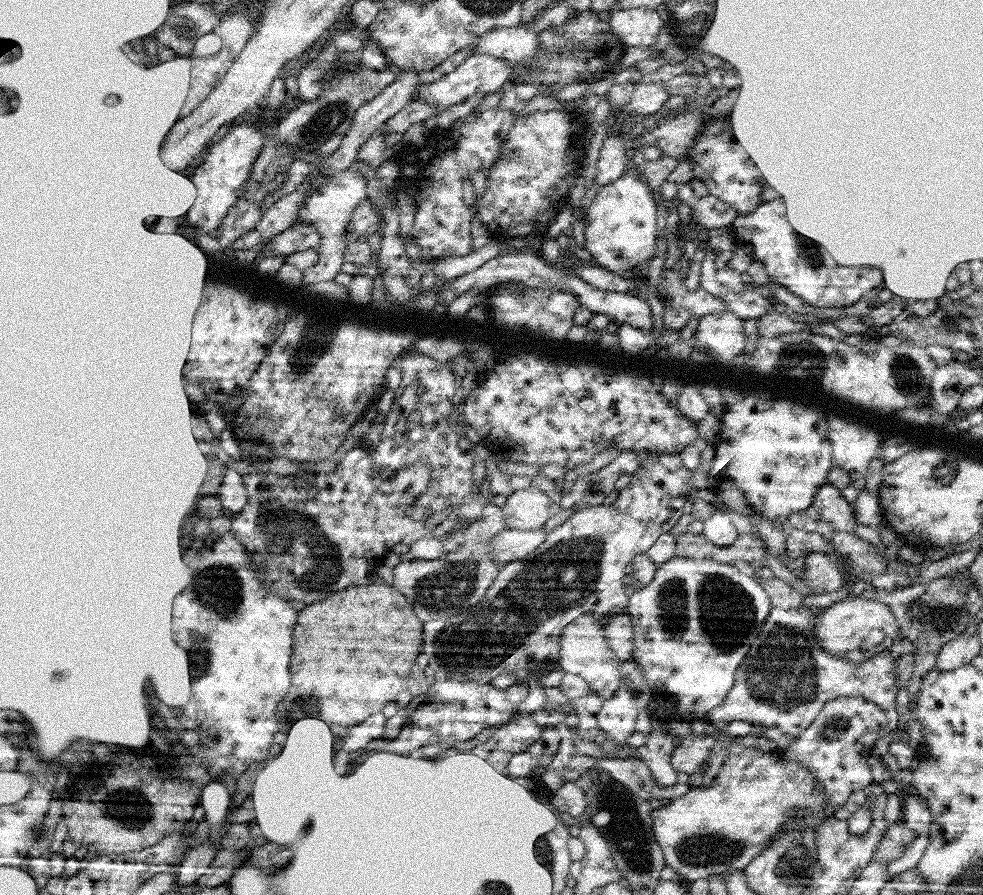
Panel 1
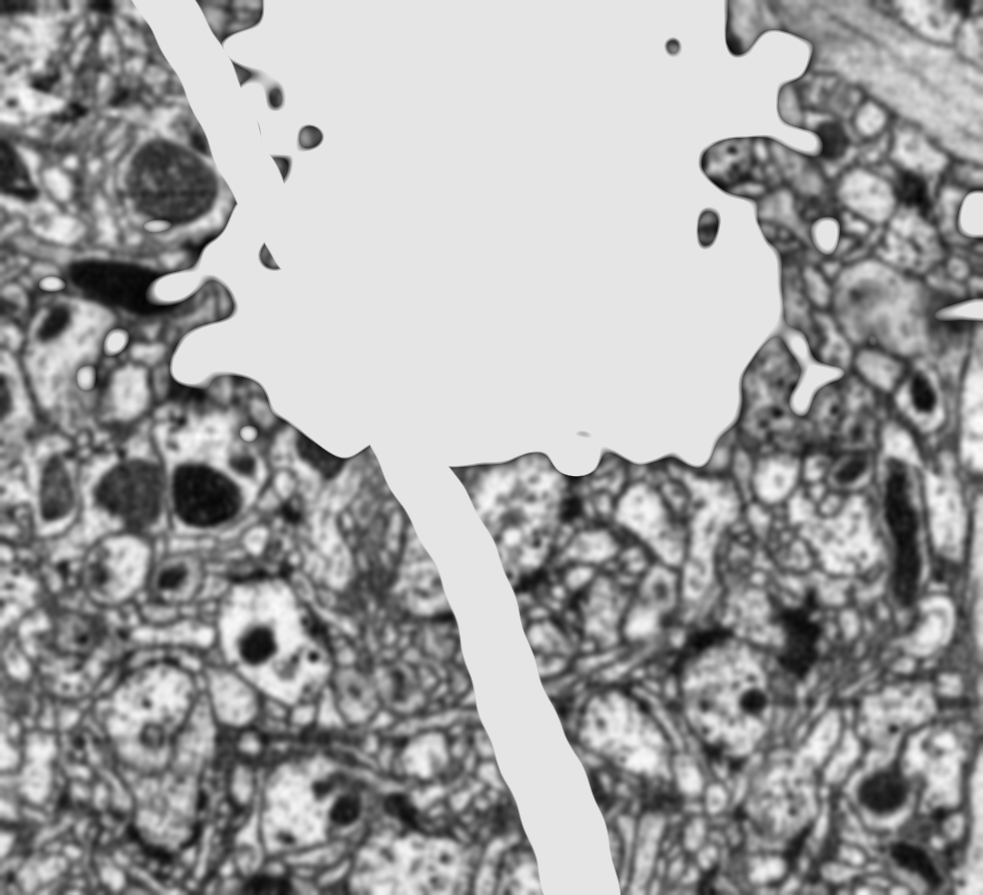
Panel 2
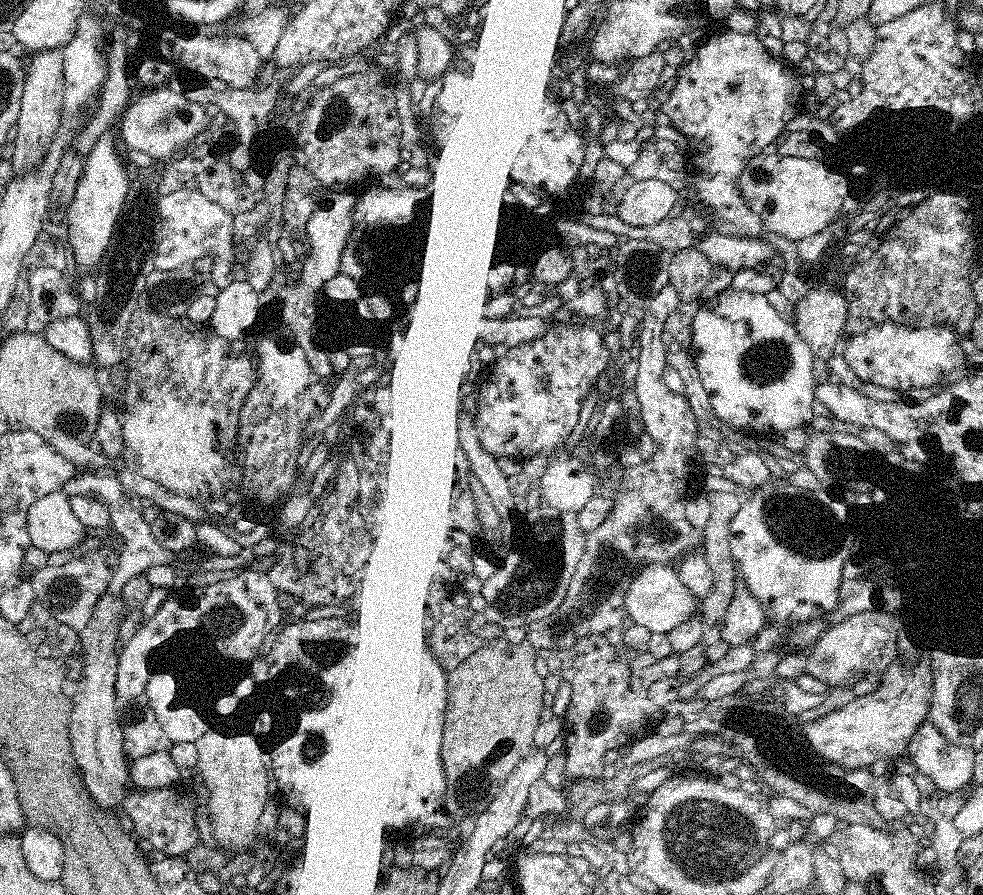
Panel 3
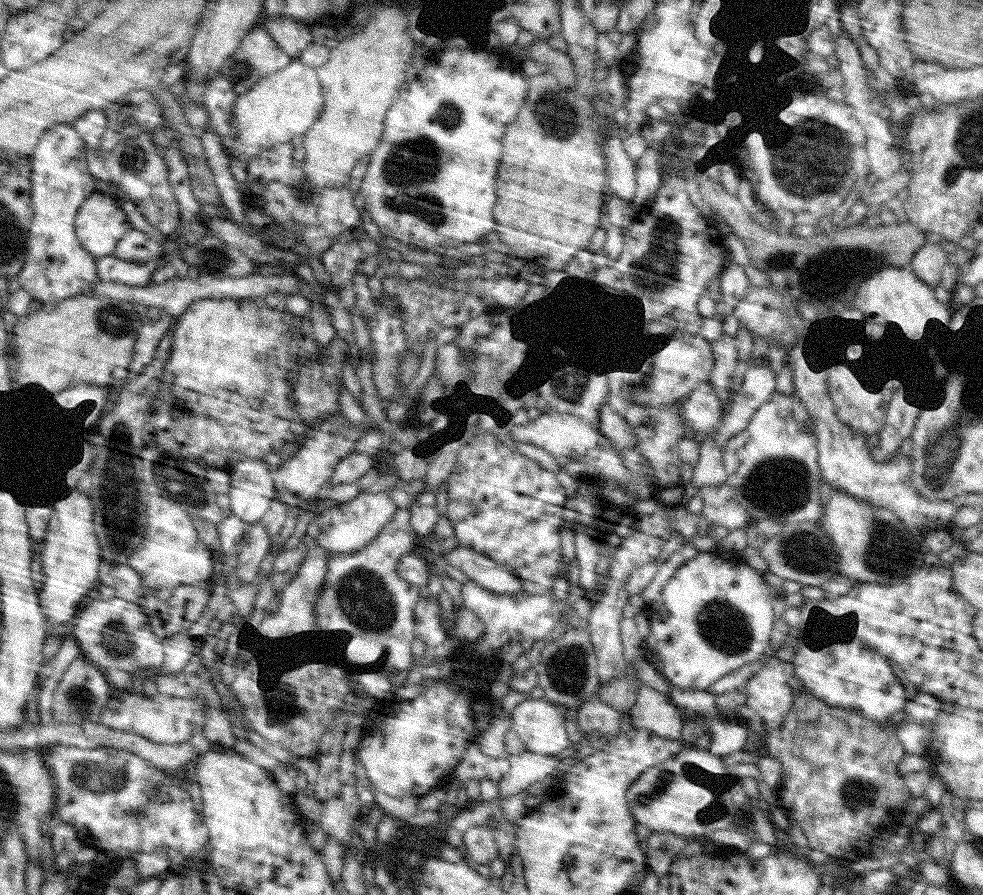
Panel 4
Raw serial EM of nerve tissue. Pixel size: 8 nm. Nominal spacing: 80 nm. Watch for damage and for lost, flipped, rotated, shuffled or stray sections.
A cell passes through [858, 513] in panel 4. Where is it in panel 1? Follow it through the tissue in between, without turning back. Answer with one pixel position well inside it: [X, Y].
[858, 629]

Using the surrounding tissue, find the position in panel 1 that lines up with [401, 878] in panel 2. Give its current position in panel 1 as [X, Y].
[823, 260]

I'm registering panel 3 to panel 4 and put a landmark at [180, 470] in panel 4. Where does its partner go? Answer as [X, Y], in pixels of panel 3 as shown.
[171, 302]

